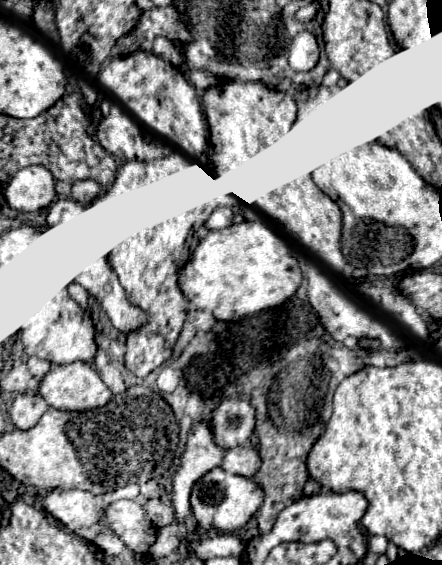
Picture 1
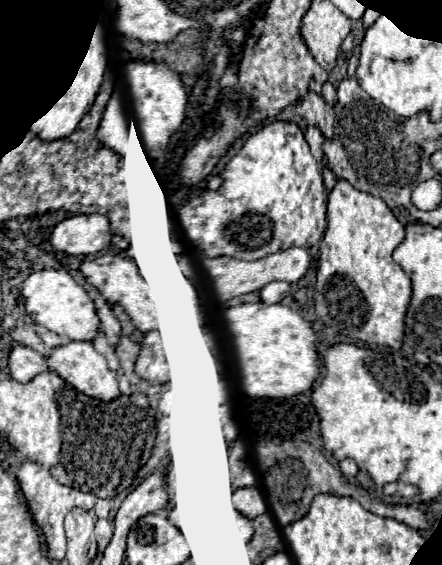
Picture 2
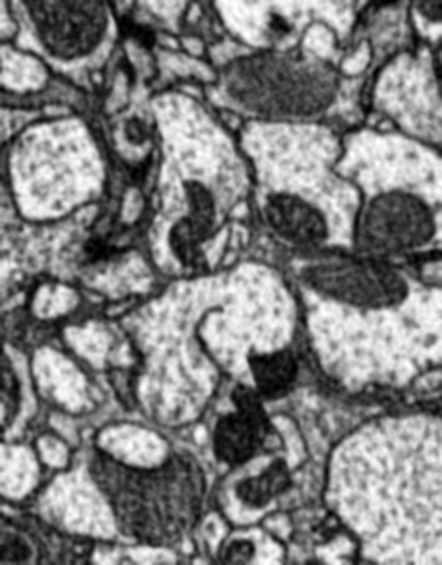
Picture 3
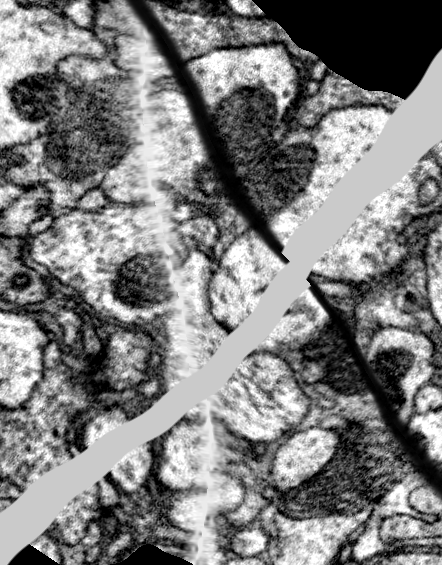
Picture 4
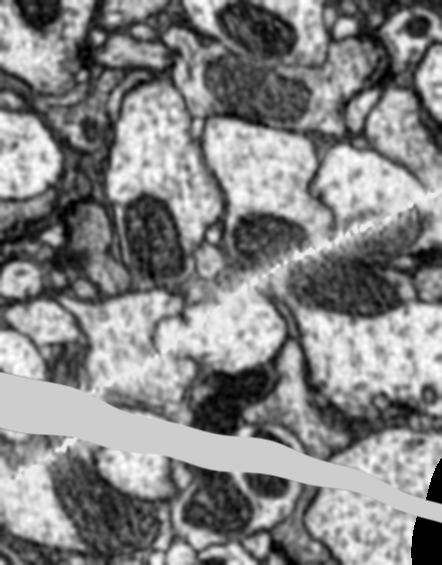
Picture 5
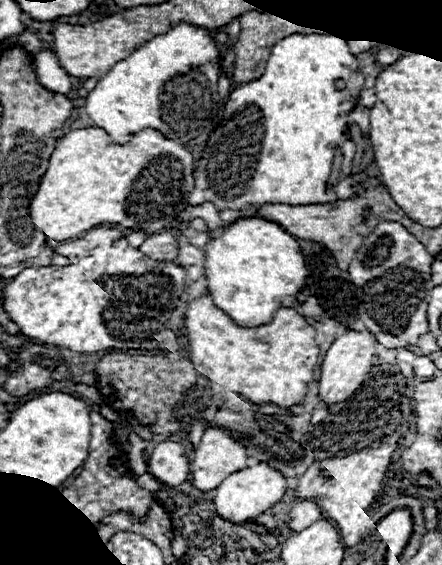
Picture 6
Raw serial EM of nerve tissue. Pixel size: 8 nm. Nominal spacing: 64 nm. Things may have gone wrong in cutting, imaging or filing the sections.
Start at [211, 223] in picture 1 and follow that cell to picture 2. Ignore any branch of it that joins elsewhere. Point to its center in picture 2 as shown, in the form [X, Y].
[274, 293]

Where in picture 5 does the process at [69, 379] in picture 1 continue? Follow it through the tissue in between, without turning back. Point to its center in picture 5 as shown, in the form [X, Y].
[142, 471]

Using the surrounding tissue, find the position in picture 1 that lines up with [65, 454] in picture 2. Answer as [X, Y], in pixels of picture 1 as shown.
[84, 469]

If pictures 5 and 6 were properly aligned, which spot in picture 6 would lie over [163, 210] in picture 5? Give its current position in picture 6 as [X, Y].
[107, 284]

